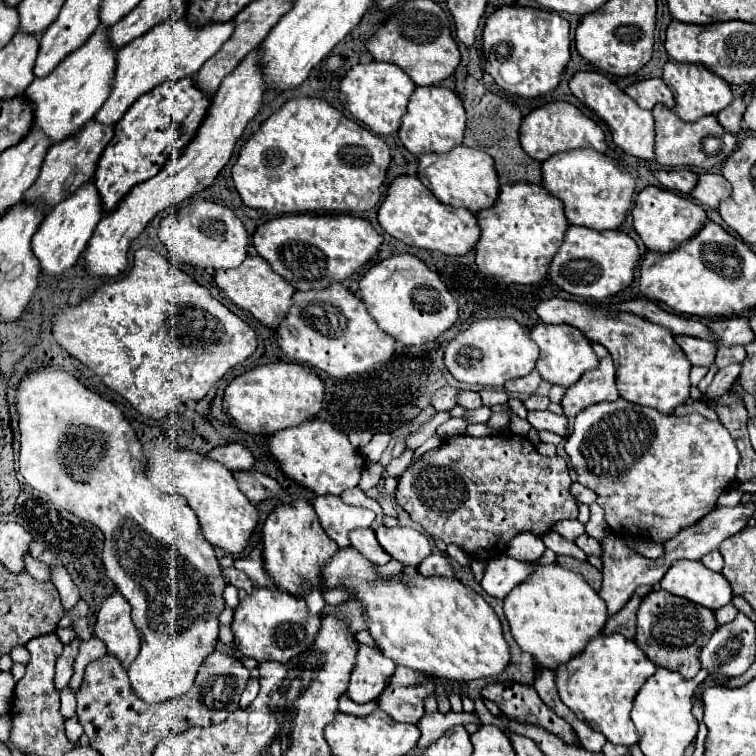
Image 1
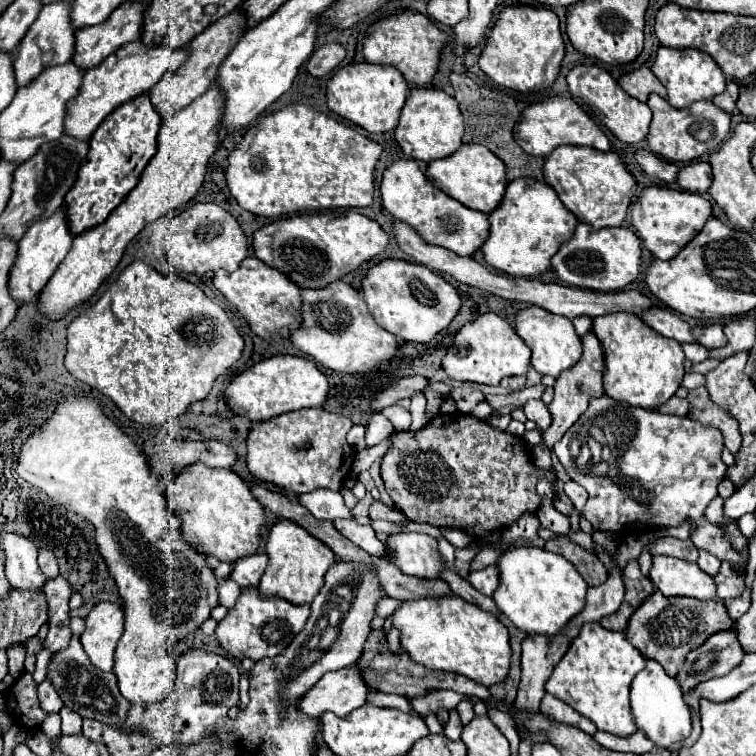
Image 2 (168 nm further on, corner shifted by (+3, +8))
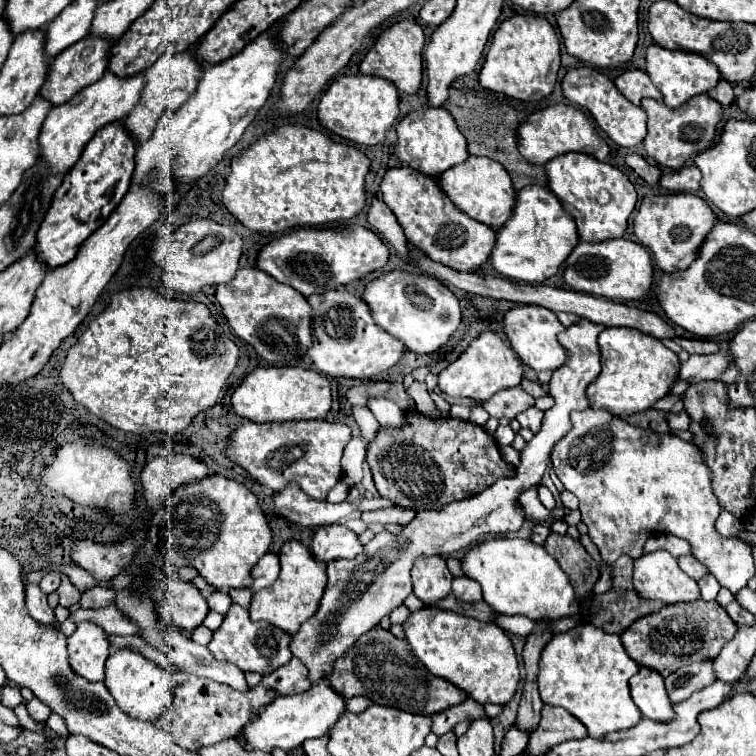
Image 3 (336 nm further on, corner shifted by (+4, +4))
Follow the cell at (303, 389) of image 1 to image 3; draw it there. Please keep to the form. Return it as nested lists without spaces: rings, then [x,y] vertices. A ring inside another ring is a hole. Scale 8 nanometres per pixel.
[[[257,367],[235,389],[231,405],[239,417],[255,423],[325,419],[331,409],[329,379],[303,367]]]

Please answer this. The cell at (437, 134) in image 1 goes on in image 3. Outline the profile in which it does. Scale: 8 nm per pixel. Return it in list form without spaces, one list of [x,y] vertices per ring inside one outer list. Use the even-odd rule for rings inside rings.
[[[427,107],[419,113],[409,113],[397,125],[397,137],[395,155],[401,159],[401,163],[407,163],[411,169],[417,169],[429,177],[439,177],[443,171],[469,157],[467,139],[461,135],[453,117],[443,107]]]

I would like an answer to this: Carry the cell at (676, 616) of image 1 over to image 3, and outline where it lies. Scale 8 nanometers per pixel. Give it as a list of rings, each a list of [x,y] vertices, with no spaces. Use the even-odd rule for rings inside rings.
[[[693,601],[665,605],[659,613],[637,619],[621,635],[621,641],[633,661],[661,673],[661,677],[667,677],[669,673],[675,673],[677,669],[691,665],[693,661],[715,659],[723,645],[735,637],[735,633],[735,621],[717,601]]]

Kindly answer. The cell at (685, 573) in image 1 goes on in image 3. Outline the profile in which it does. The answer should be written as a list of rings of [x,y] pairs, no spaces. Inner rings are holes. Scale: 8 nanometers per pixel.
[[[653,551],[635,559],[633,585],[639,597],[659,599],[665,605],[699,599],[697,581],[685,575],[667,551]]]

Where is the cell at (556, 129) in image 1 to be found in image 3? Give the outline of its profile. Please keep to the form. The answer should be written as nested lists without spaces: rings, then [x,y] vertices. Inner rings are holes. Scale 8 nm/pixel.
[[[561,103],[531,113],[525,119],[525,123],[519,127],[517,141],[519,141],[519,153],[529,163],[535,163],[535,165],[545,165],[553,157],[569,153],[569,151],[581,151],[581,153],[593,155],[595,159],[601,159],[601,161],[609,155],[607,141],[601,139],[601,135],[589,123],[589,119],[577,107],[561,105]]]

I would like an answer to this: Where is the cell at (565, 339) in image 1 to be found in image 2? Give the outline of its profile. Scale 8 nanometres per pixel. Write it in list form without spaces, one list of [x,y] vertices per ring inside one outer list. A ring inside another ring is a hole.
[[[526,307],[516,315],[516,333],[526,341],[532,351],[532,367],[542,375],[558,377],[562,371],[576,365],[582,357],[582,343],[574,331],[574,325],[566,317],[558,317],[542,307]]]

